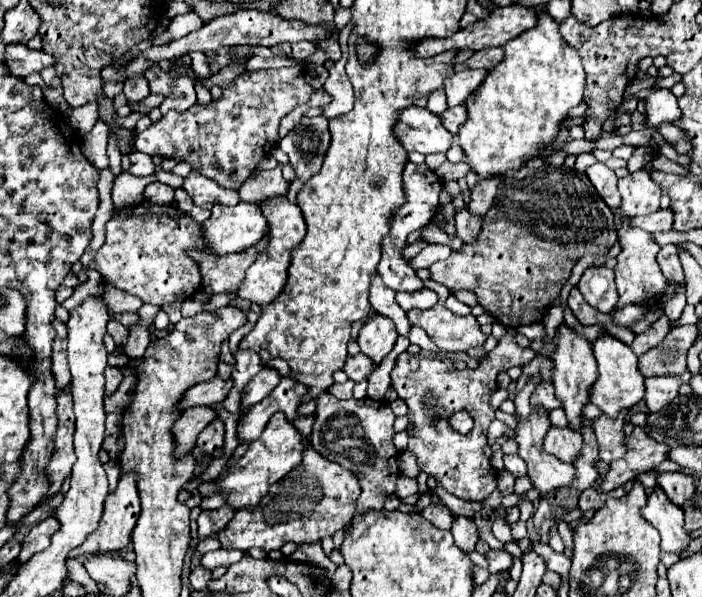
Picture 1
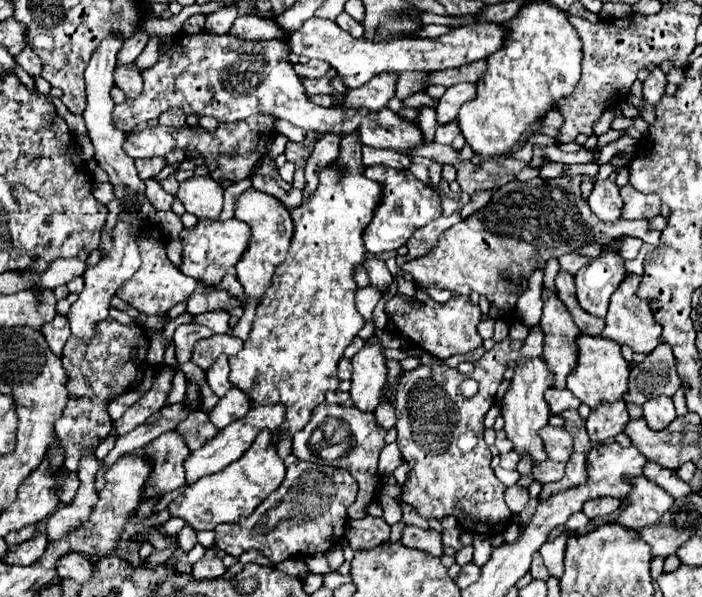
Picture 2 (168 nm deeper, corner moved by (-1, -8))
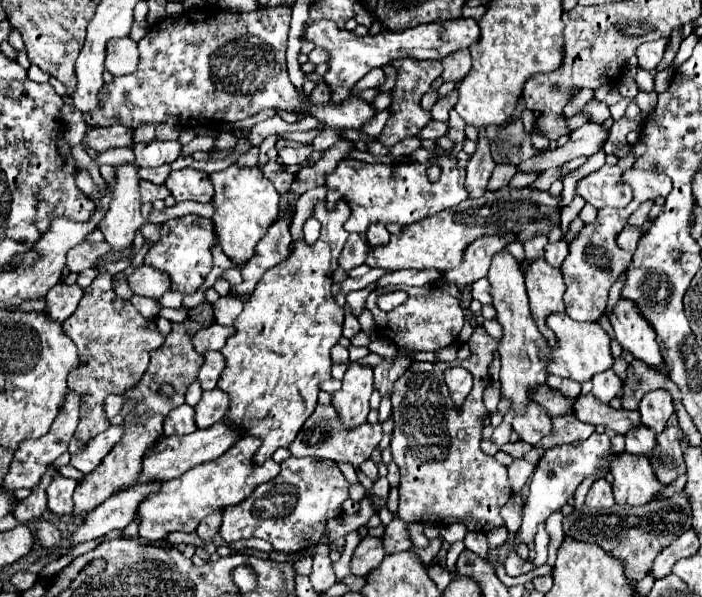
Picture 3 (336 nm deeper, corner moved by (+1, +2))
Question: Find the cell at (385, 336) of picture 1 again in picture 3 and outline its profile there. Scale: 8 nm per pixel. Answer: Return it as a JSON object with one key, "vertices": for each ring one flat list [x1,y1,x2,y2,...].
{"vertices":[[351,362,347,366,343,386,333,394,333,406,345,420,345,426,359,426,369,414,369,396,373,392,373,368,367,364]]}

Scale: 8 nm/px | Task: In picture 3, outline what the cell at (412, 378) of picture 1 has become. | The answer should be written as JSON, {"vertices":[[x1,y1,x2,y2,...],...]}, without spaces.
{"vertices":[[477,326,471,334,471,356,467,360,459,360,459,366,465,366,467,362,467,370,475,376,475,384,461,408,451,400,443,378,443,372,453,366,453,362,413,362,413,366,409,366,395,382,391,394,395,420,391,450,401,472,397,514,403,522,461,522,475,532,487,532,495,526,503,526,499,510,511,498,507,468,497,464,493,456,483,454,479,446,483,420,489,416,481,394,491,380,489,364,499,342,482,326]]}

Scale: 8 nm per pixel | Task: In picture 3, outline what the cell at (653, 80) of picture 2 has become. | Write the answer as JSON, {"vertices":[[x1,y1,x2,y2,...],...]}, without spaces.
{"vertices":[[659,38,657,42,645,42,645,46,641,46,641,50,637,50,639,66,645,68,645,70,655,70,655,66,663,58,665,46,667,46,667,40,665,38]]}

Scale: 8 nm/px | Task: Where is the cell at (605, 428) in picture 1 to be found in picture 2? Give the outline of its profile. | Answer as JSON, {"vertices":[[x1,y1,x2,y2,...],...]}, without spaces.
{"vertices":[[619,400,619,404,601,404,599,408,593,408,585,422,585,428,591,442,601,444,605,438,617,436,627,422,629,414,625,402]]}

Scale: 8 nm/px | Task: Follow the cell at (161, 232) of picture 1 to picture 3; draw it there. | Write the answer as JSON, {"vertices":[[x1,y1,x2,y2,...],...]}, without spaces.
{"vertices":[[147,264,139,266,135,270,135,274,131,274,127,278,127,284,135,294,155,298,155,300,159,300,163,294,167,294,171,290,169,274,153,268,153,266,147,266]]}

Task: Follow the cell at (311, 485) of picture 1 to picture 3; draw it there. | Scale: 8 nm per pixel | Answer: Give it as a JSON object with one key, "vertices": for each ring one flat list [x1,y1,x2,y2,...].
{"vertices":[[287,458,281,462,281,474,261,486,241,504,227,506,223,510,223,524,219,534,225,542,235,542,243,538,263,538,273,544,277,552,303,552,315,548,321,536,325,534,325,526,329,518,341,516,341,504,349,498,349,482,341,474,337,462,333,460,313,460,313,458]]}

